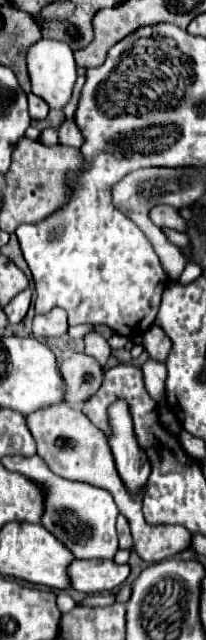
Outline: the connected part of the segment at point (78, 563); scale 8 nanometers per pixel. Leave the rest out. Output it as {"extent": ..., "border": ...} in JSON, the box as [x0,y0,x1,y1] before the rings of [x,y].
{"extent":[67,559,129,595],"border":[[[75,559],[67,567],[67,575],[75,591],[93,595],[115,591],[129,577],[129,565],[117,565],[107,559]]]}

